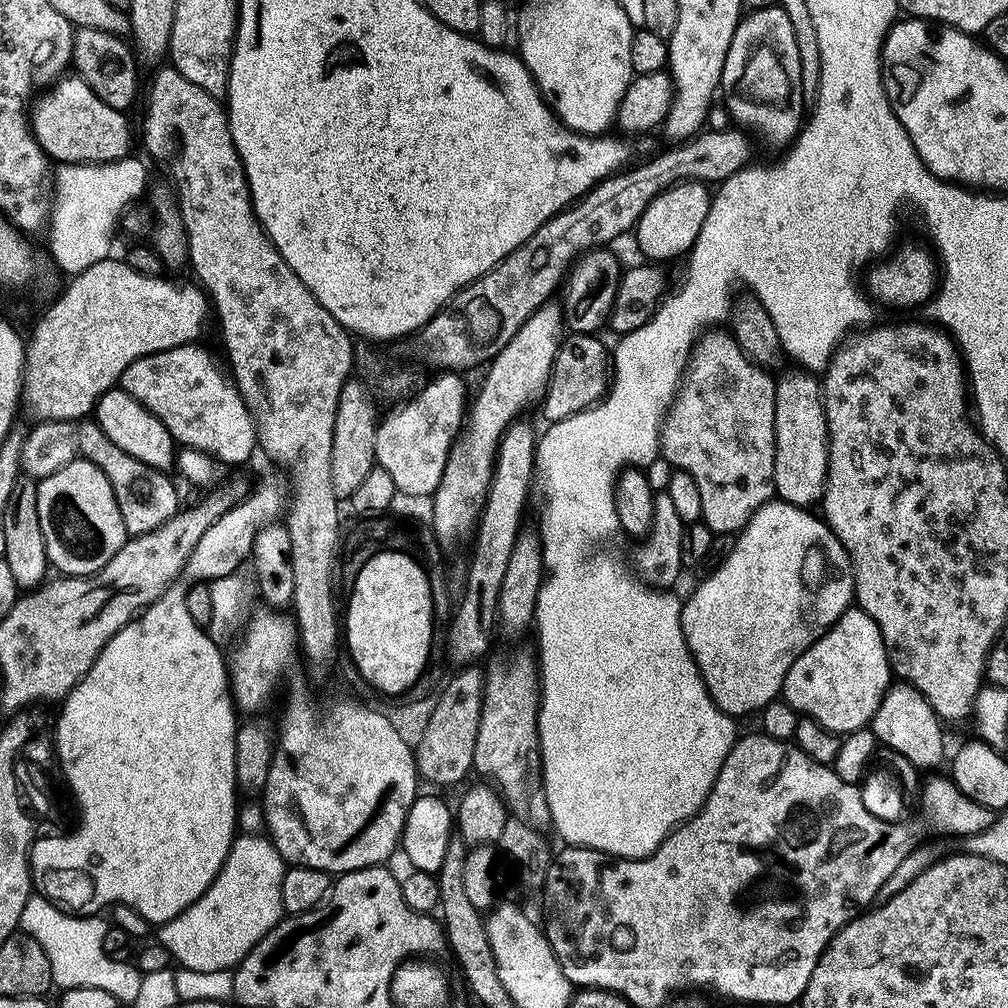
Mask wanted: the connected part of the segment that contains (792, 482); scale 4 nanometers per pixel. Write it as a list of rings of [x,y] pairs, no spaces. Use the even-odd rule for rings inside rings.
[[[795,371],[776,380],[774,492],[795,508],[808,508],[824,495],[830,455],[828,419],[824,413],[821,381],[807,371]]]

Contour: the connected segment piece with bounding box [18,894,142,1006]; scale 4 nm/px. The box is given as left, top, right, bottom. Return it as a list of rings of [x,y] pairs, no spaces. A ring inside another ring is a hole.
[[[32,894],[22,909],[19,922],[19,931],[23,935],[34,938],[38,942],[38,946],[42,946],[42,950],[46,950],[46,958],[50,958],[50,970],[52,971],[52,982],[57,989],[63,990],[76,987],[89,987],[91,989],[106,990],[112,994],[119,1003],[124,1006],[132,1006],[138,997],[138,988],[141,979],[141,971],[135,966],[123,964],[120,960],[111,960],[108,952],[104,949],[104,939],[108,936],[108,928],[110,924],[107,919],[101,918],[99,915],[82,916],[73,914],[56,904],[51,904],[42,895]]]

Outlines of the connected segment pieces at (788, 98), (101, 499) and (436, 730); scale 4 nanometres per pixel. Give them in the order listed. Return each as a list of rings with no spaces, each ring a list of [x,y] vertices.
[[[779,6],[750,12],[734,30],[730,50],[726,50],[720,79],[722,96],[723,92],[725,96],[722,104],[741,129],[756,131],[762,139],[784,150],[796,139],[806,116],[800,98],[802,66],[794,42],[794,26],[790,26],[786,10]]]
[[[83,458],[71,460],[62,466],[62,470],[43,477],[35,489],[38,522],[42,522],[42,538],[46,538],[48,563],[55,571],[57,568],[57,573],[65,577],[92,576],[102,570],[130,539],[126,522],[122,522],[122,510],[118,510],[118,502],[114,498],[114,490],[104,471],[94,462]]]
[[[464,666],[459,669],[456,680],[448,684],[448,689],[441,691],[440,701],[430,717],[430,722],[423,731],[422,740],[414,747],[416,774],[421,781],[429,780],[432,784],[456,784],[469,771],[473,771],[474,742],[478,738],[478,718],[480,717],[480,697],[484,695],[484,673],[476,666]]]

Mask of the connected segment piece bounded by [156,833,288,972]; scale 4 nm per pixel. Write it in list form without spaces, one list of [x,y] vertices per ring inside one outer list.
[[[261,833],[237,835],[232,841],[218,875],[198,899],[185,911],[159,925],[157,943],[168,949],[173,959],[183,968],[196,972],[216,972],[235,969],[284,916],[284,876],[288,866],[269,837]]]

